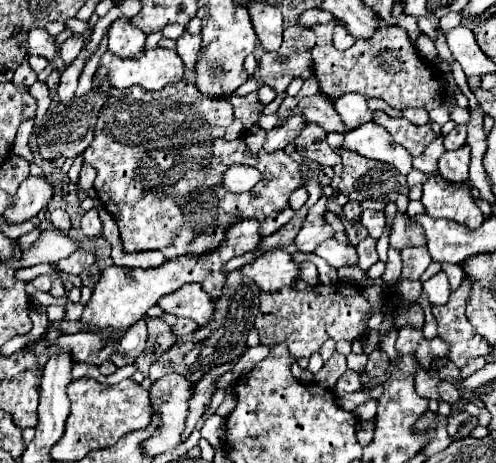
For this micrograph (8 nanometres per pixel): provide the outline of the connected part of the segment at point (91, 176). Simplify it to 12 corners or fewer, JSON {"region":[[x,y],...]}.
{"region":[[83,162],[79,186],[91,190],[95,180],[95,168]]}

